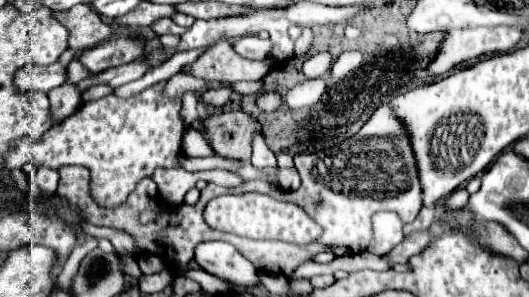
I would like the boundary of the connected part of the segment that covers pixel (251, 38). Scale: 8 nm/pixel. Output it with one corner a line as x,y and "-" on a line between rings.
246,35
232,45
232,49
246,59
266,59
270,57
270,47
272,43
260,39
258,35

